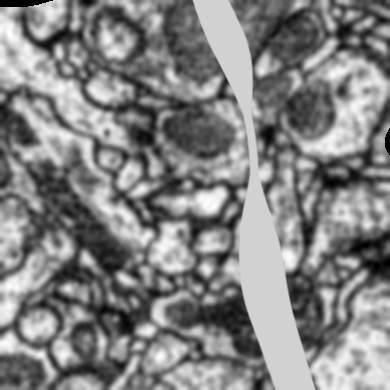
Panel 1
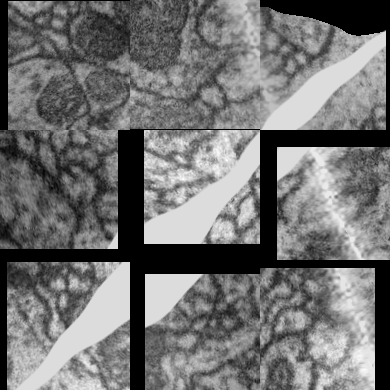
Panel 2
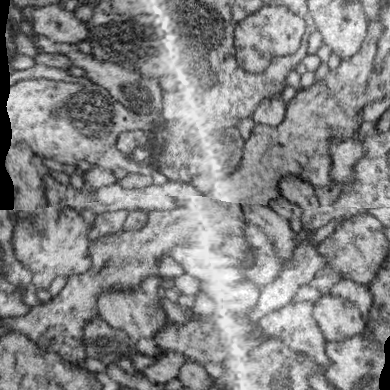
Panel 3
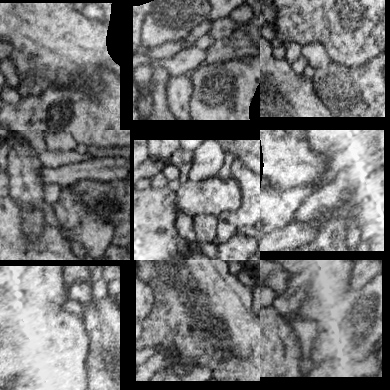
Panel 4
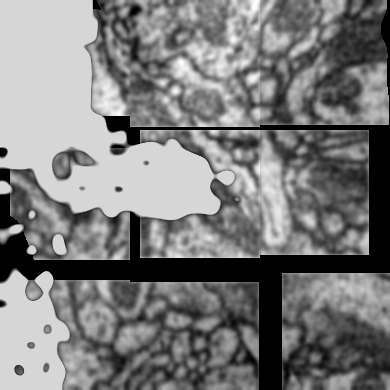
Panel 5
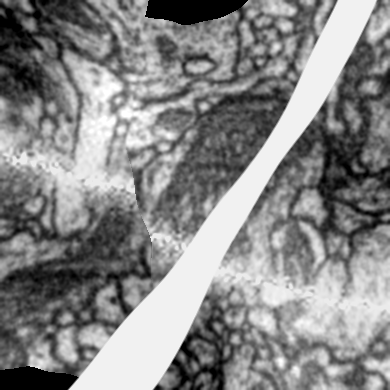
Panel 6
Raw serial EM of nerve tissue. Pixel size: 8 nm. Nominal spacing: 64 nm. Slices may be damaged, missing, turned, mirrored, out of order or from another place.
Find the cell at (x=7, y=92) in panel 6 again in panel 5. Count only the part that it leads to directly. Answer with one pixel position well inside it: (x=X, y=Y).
(x=363, y=97)

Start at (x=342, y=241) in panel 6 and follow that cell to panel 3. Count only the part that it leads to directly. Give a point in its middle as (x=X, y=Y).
(x=323, y=281)

